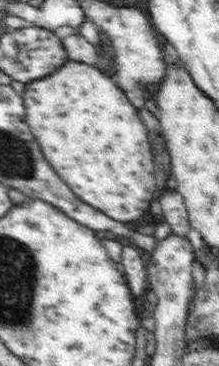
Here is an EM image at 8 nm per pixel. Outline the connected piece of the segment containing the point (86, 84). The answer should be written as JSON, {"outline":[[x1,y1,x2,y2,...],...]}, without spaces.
{"outline":[[68,59,46,77,25,83,26,123,42,143,48,163,82,201,116,221,136,221,150,215,150,201,156,189,152,151,150,143,146,143,146,127,138,117,138,109,130,105,122,89,112,81,111,72,102,73,98,67]]}

